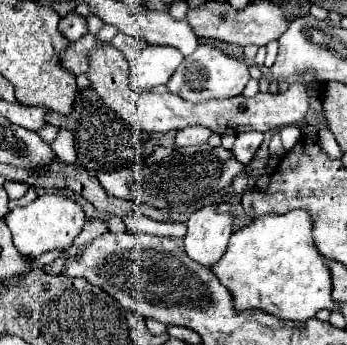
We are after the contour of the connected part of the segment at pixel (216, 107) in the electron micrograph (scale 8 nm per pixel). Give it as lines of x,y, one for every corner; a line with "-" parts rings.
105,42
89,52
89,70
87,78
91,82
91,88
97,92
101,102
111,108
119,118
127,120
139,130
145,132
171,132
181,130
187,126
205,126
217,134
239,134
247,130
259,130
267,132
273,128
283,126
303,126
305,114
309,108
309,94
307,86
301,82
289,84
285,92
279,94
257,94
253,98
235,96
235,98
221,98
221,100
209,100
209,102
185,102
183,98
173,96
167,86
157,86
157,90
135,94
129,90
129,64
123,58
123,54
111,46
111,42

